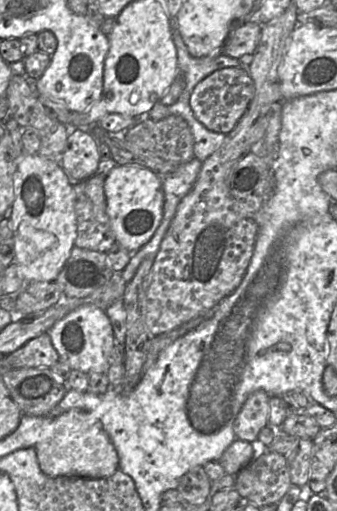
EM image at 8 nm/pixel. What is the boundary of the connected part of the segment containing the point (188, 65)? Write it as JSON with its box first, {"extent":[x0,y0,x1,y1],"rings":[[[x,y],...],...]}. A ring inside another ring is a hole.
{"extent":[169,16,248,101],"rings":[[[171,16],[169,21],[177,51],[179,75],[183,76],[185,82],[184,90],[178,101],[189,101],[195,86],[217,70],[227,67],[248,67],[248,60],[230,57],[222,50],[204,57],[193,57],[184,43],[177,19]]]}

